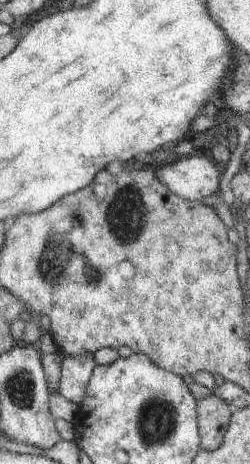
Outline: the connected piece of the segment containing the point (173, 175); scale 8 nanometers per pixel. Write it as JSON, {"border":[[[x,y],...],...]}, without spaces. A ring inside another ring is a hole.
{"border":[[[201,152],[182,159],[173,164],[153,166],[155,177],[172,194],[189,201],[201,201],[206,196],[215,195],[219,188],[222,167],[210,155]]]}

